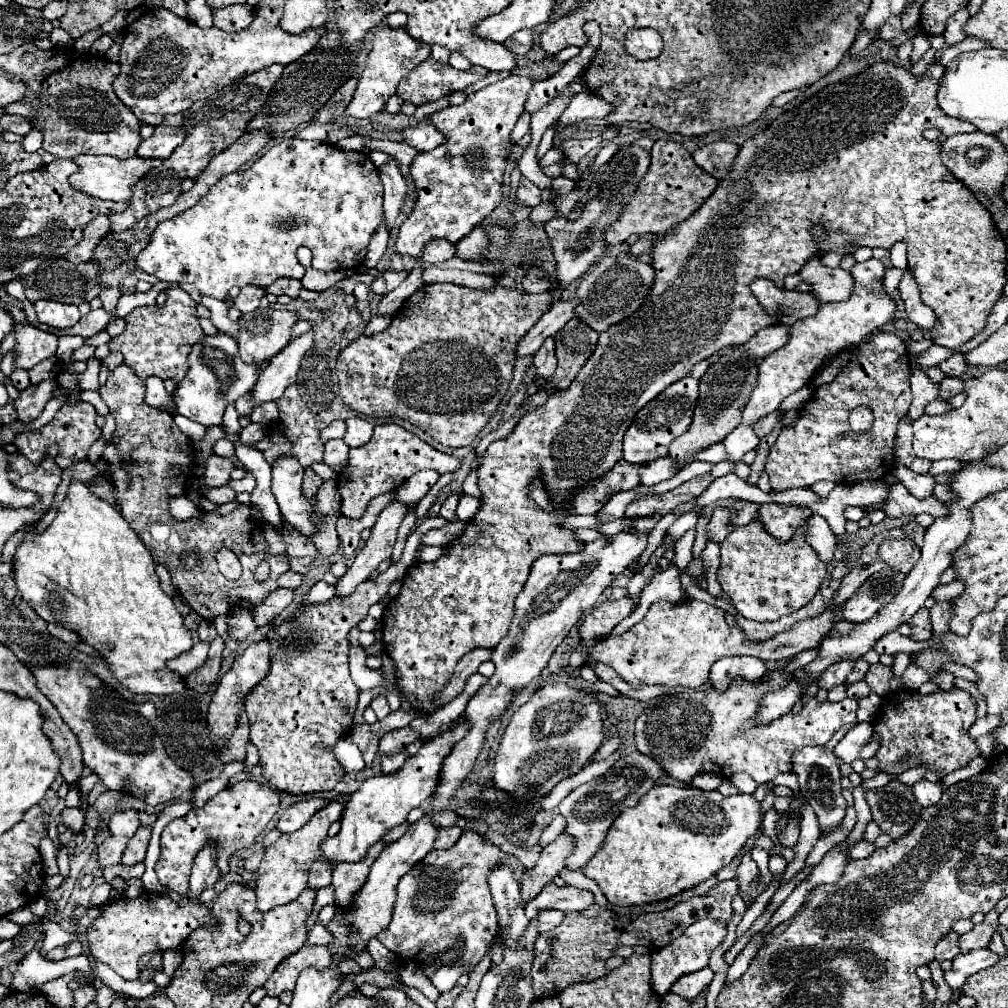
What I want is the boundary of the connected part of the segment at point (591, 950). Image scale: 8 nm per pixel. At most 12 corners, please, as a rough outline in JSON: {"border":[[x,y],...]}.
{"border":[[737,881],[661,913],[591,905],[541,933],[537,999],[607,975],[621,945],[661,949],[699,919],[731,921]]}

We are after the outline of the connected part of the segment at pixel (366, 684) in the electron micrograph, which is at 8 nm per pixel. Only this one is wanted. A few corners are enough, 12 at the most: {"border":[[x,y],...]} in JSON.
{"border":[[349,647],[349,671],[365,691],[383,683],[383,671],[371,671],[365,657],[383,649]]}

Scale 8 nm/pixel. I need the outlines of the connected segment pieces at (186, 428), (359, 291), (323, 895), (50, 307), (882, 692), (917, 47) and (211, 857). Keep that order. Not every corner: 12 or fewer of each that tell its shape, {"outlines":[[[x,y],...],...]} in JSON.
{"outlines":[[[174,415],[180,430],[191,440],[203,439],[207,427]],[[357,285],[355,309],[359,309],[361,317],[369,321],[371,311],[369,307],[369,285]],[[321,887],[317,891],[313,917],[309,927],[317,923],[321,907],[335,903],[333,887]],[[37,301],[41,323],[73,327],[81,317],[77,305]],[[875,663],[865,675],[879,697],[889,693],[891,667]],[[919,33],[913,39],[911,63],[917,63],[929,49],[929,37]],[[215,843],[195,857],[191,871],[193,895],[213,887],[219,879]]]}

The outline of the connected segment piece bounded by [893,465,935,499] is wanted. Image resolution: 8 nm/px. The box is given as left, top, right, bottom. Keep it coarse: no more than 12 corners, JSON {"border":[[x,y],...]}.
{"border":[[897,465],[893,475],[905,489],[925,499],[933,495],[935,479]]}

